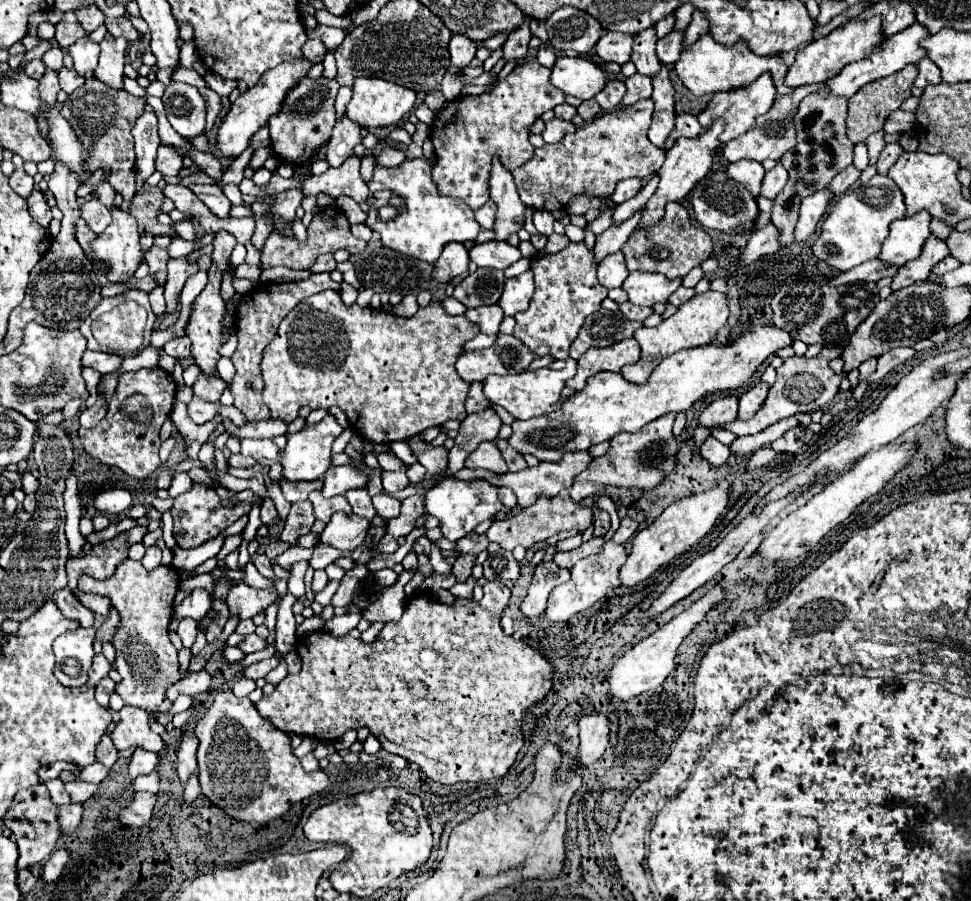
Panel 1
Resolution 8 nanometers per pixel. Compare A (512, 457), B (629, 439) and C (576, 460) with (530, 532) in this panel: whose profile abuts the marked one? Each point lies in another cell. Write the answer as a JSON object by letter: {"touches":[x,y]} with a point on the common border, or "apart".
{"A":"apart","B":{"touches":[572,497]},"C":{"touches":[545,497]}}

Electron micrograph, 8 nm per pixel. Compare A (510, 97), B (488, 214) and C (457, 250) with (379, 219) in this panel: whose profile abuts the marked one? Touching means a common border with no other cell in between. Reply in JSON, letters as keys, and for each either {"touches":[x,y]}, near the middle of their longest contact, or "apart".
{"A":{"touches":[448,196]},"B":{"touches":[476,220]},"C":{"touches":[444,245]}}

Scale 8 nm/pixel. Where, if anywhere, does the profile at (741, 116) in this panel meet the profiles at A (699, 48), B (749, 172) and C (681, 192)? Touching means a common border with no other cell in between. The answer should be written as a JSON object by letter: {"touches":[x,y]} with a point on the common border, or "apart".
{"A":{"touches":[751,82]},"B":"apart","C":{"touches":[722,131]}}

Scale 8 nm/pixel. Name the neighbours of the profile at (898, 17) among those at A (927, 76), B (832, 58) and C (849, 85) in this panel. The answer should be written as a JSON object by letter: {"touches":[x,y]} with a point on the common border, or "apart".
{"A":"apart","B":{"touches":[871,18]},"C":{"touches":[900,31]}}

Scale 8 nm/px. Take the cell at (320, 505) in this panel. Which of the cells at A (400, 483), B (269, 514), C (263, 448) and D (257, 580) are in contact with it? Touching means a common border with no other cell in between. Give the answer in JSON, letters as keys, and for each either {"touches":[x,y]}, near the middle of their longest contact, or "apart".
{"A":"apart","B":"apart","C":"apart","D":"apart"}

